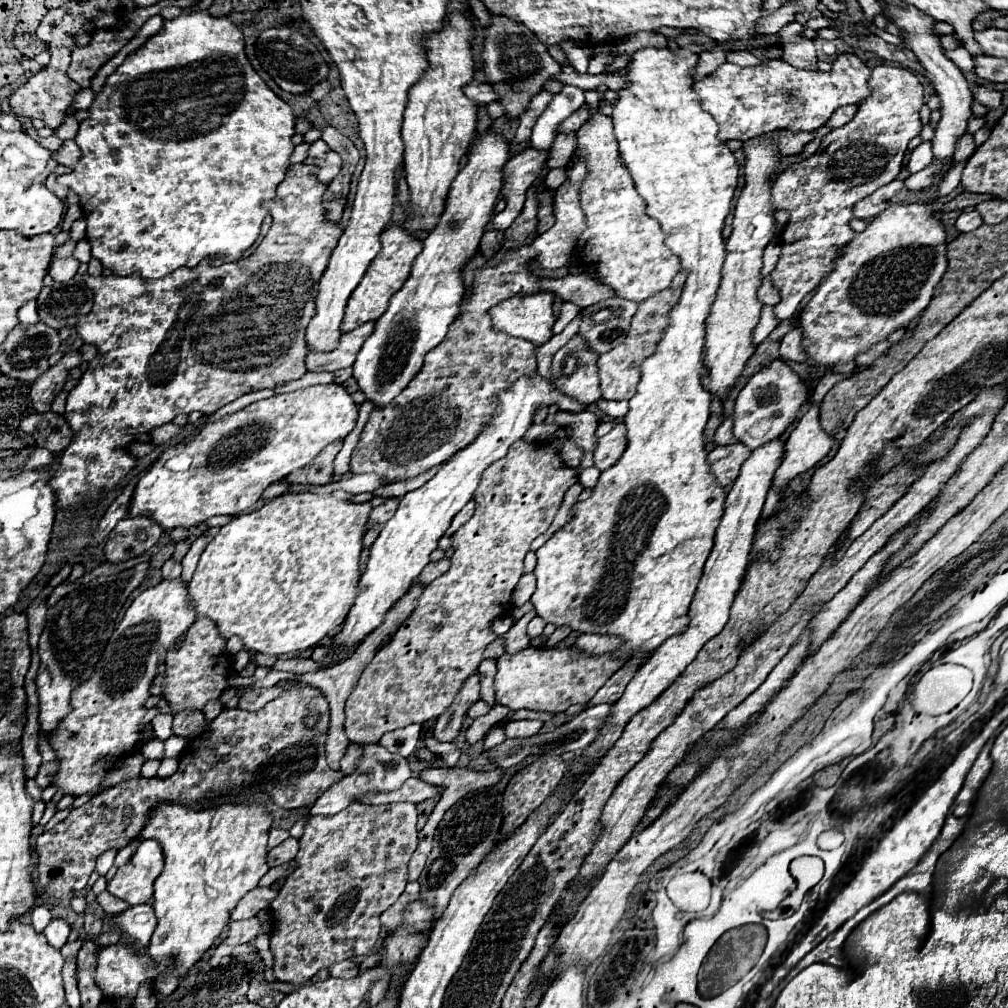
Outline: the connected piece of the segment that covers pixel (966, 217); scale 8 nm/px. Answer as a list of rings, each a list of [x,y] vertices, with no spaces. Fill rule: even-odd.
[[[971,210],[971,212],[963,212],[963,214],[957,218],[955,228],[957,228],[959,232],[971,232],[971,230],[979,228],[981,224],[983,224],[981,216],[979,216],[975,210]]]

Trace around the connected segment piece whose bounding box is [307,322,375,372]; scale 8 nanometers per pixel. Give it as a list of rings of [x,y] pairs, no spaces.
[[[365,322],[363,326],[357,326],[351,332],[341,334],[339,346],[333,352],[323,352],[319,354],[319,360],[311,360],[311,352],[307,356],[307,370],[327,370],[327,372],[335,372],[339,368],[347,368],[353,366],[363,342],[369,338],[369,334],[373,332],[373,322]]]

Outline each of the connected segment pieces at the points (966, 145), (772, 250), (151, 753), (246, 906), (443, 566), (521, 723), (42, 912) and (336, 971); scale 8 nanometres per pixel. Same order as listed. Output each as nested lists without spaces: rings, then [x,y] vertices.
[[[965,134],[959,142],[957,142],[957,148],[955,148],[955,154],[953,154],[953,160],[959,164],[959,162],[965,162],[971,154],[975,152],[975,144],[973,144],[973,136]]]
[[[773,240],[773,242],[769,242],[769,246],[765,248],[765,254],[763,254],[761,278],[765,278],[765,276],[771,274],[771,270],[773,270],[775,264],[777,264],[777,258],[779,258],[779,240]]]
[[[149,740],[145,746],[141,746],[141,752],[143,756],[149,760],[149,758],[157,758],[161,760],[163,758],[163,742],[161,740]]]
[[[253,888],[251,892],[247,892],[239,904],[235,906],[235,910],[231,912],[233,920],[245,920],[245,918],[253,918],[259,910],[269,908],[271,900],[277,896],[275,888]]]
[[[443,558],[443,560],[439,560],[439,562],[429,562],[429,564],[425,566],[425,570],[421,570],[421,574],[417,576],[417,582],[423,584],[423,586],[427,586],[427,584],[433,582],[435,578],[439,578],[443,572],[447,572],[447,568],[449,568],[449,560],[447,560],[447,558]]]
[[[511,720],[505,724],[505,736],[507,738],[527,738],[539,732],[543,722],[539,720]]]
[[[33,906],[33,910],[29,912],[29,920],[37,932],[43,932],[45,924],[49,924],[51,920],[51,912],[45,906]]]
[[[343,960],[343,962],[339,962],[339,964],[333,964],[333,966],[329,968],[329,972],[331,972],[331,976],[335,976],[335,978],[353,978],[353,976],[357,976],[359,966],[357,966],[357,962],[353,962],[353,960]]]

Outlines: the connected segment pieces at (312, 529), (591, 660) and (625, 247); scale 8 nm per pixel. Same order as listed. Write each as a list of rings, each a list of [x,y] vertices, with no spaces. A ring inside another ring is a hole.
[[[285,492],[265,502],[259,510],[237,516],[219,530],[201,554],[189,582],[189,604],[195,608],[197,618],[205,616],[217,624],[221,638],[239,636],[249,652],[279,656],[319,644],[345,620],[357,594],[357,564],[369,512],[369,504],[353,504],[309,492]]]
[[[525,648],[517,654],[505,653],[497,661],[497,674],[495,674],[495,698],[497,704],[507,706],[509,710],[519,710],[519,708],[529,708],[537,712],[565,712],[571,704],[585,704],[589,698],[607,682],[607,678],[617,672],[623,666],[621,658],[613,658],[611,654],[603,656],[587,656],[587,654],[573,654],[571,650],[545,650],[545,648]]]
[[[601,112],[593,114],[585,122],[585,126],[581,126],[581,130],[575,132],[575,140],[577,140],[575,152],[585,152],[585,164],[587,164],[587,176],[579,186],[579,204],[581,210],[585,212],[587,228],[577,236],[573,262],[577,262],[587,272],[599,274],[601,284],[609,286],[617,298],[627,298],[639,304],[641,300],[647,300],[649,296],[655,296],[661,290],[669,288],[673,276],[679,272],[679,258],[675,258],[675,254],[663,244],[665,234],[661,232],[659,222],[645,214],[645,204],[637,196],[633,180],[629,178],[629,170],[625,170],[625,164],[619,156],[611,118]]]

